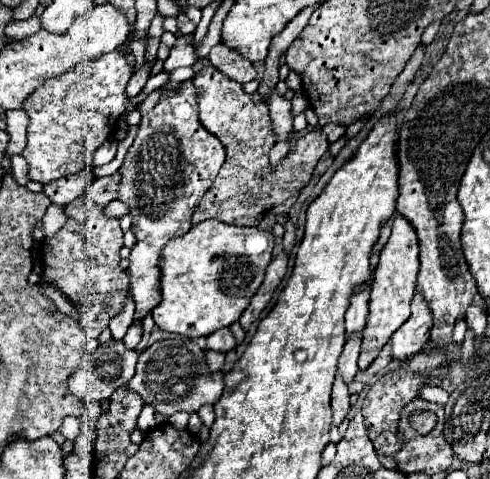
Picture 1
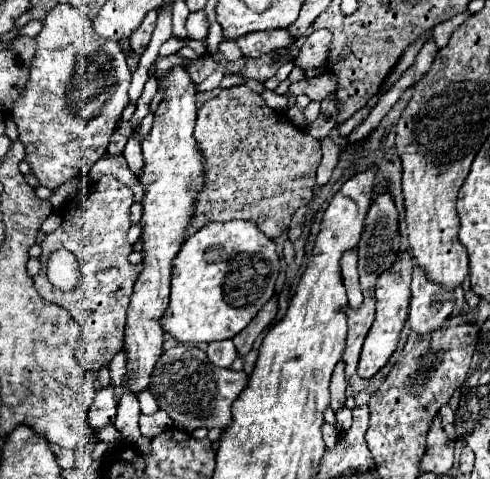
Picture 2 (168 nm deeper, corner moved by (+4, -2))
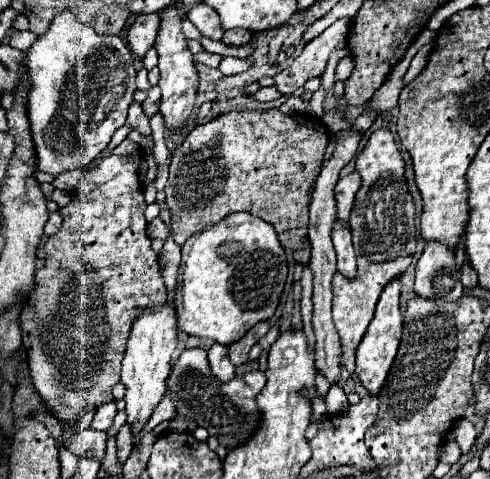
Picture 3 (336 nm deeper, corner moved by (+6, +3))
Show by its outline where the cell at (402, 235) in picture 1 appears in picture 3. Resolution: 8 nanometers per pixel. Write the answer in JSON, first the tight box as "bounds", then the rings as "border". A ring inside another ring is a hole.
{"bounds":[356,277,402,395],"border":[[[396,277],[396,281],[388,283],[378,299],[378,305],[376,305],[376,313],[374,313],[374,319],[370,323],[370,327],[366,329],[358,349],[356,349],[356,375],[358,379],[362,381],[362,385],[372,393],[372,395],[378,395],[388,371],[390,371],[390,365],[396,357],[396,351],[398,351],[398,345],[400,345],[400,335],[402,335],[402,313],[400,313],[400,279]]]}

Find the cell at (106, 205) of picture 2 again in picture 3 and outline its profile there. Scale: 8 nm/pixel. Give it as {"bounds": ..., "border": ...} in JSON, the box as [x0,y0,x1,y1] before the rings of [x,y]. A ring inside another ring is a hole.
{"bounds":[20,141,166,419],"border":[[[122,141],[108,157],[104,157],[96,169],[88,171],[82,179],[80,179],[80,185],[78,185],[78,191],[72,193],[72,201],[58,209],[58,213],[62,215],[64,223],[60,227],[58,233],[50,235],[46,245],[44,245],[44,251],[46,251],[46,259],[44,259],[44,267],[40,271],[36,271],[36,289],[34,293],[30,295],[30,303],[26,309],[22,309],[22,315],[20,315],[20,327],[22,327],[22,345],[24,349],[28,351],[28,367],[30,367],[30,375],[32,375],[32,383],[38,391],[38,395],[48,403],[52,405],[54,413],[60,417],[60,419],[80,419],[82,413],[88,409],[88,407],[98,407],[102,403],[108,403],[112,401],[112,387],[120,381],[120,361],[124,357],[124,349],[126,349],[126,341],[128,341],[128,331],[130,331],[130,325],[134,321],[134,317],[140,313],[142,307],[150,305],[162,305],[164,299],[166,299],[166,287],[164,287],[164,279],[162,279],[162,273],[160,273],[160,265],[158,265],[158,255],[152,251],[150,247],[150,239],[146,235],[146,219],[144,219],[144,209],[146,209],[146,201],[144,201],[144,193],[140,189],[140,181],[138,181],[138,175],[136,175],[136,167],[142,159],[142,151],[140,151],[140,145],[132,143],[132,141]]]}

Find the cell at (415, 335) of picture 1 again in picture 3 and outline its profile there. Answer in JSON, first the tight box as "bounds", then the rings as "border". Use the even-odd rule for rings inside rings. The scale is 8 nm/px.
{"bounds":[414,243,462,301],"border":[[[428,243],[422,257],[416,263],[416,283],[414,293],[426,299],[444,299],[444,301],[456,301],[462,297],[462,283],[460,283],[460,271],[454,265],[454,253],[442,243]]]}

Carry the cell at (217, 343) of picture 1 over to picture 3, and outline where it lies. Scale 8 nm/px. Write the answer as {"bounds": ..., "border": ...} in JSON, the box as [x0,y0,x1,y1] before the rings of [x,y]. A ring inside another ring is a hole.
{"bounds":[208,343,234,381],"border":[[[214,343],[214,345],[208,349],[208,361],[210,361],[212,373],[214,373],[220,381],[230,381],[230,379],[234,377],[234,365],[230,363],[228,347],[226,347],[226,345]]]}

